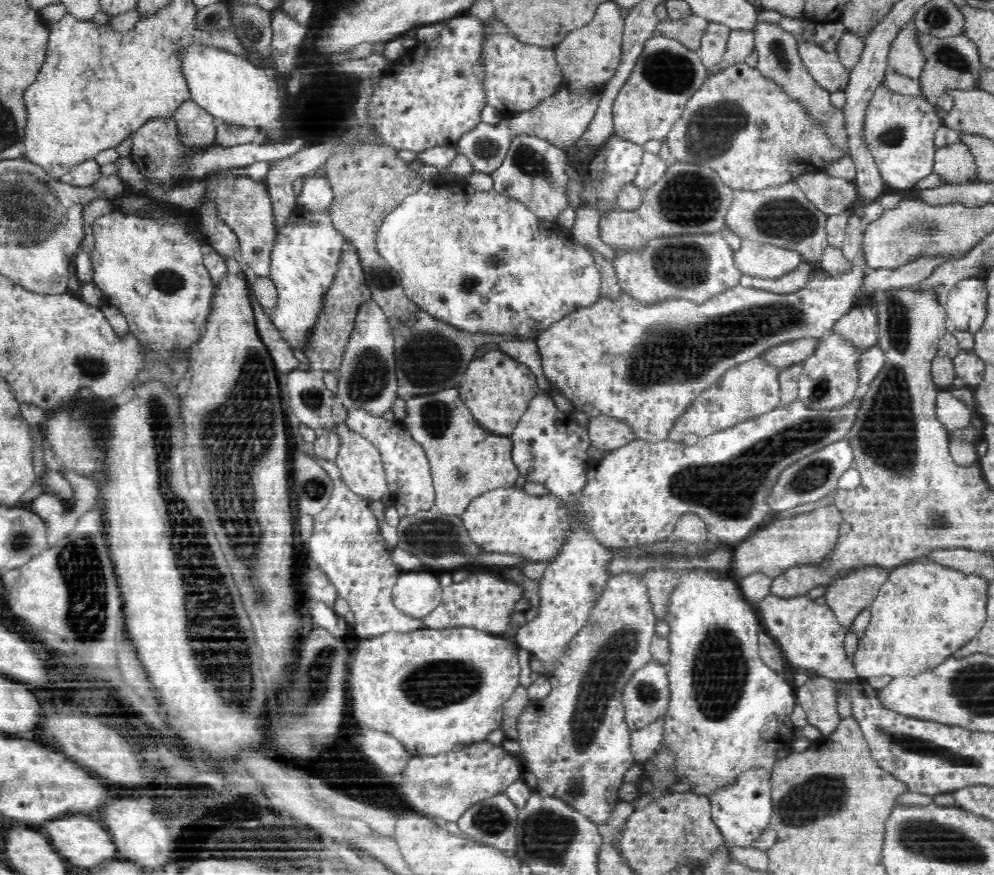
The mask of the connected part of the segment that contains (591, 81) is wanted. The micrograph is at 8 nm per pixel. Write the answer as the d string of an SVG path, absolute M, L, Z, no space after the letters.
M614 1L604 2L595 18L588 25L582 26L554 47L556 58L563 70L564 87L570 90L604 90L613 80L620 66L622 56L622 38L626 11Z

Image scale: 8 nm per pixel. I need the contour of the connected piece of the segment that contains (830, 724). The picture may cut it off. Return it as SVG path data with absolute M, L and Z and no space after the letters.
M812 676L796 688L796 699L806 714L807 724L815 726L824 737L839 726L836 682L832 679Z

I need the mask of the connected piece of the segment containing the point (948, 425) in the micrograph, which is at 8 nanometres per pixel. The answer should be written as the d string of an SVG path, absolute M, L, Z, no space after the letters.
M941 388L936 396L936 415L948 432L971 426L972 414L966 403L958 400L949 388Z

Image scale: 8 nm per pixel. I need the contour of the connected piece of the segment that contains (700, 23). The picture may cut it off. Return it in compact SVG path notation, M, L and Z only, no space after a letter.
M691 15L680 20L660 20L656 28L656 34L666 35L683 43L690 50L700 48L700 40L706 32L708 21L704 18Z

